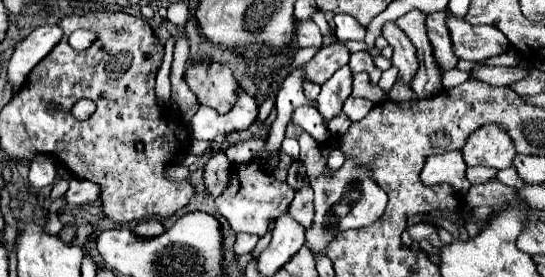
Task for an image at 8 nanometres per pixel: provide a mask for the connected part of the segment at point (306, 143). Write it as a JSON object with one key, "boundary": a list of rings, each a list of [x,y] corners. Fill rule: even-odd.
{"boundary":[[[304,132],[300,138],[300,160],[306,166],[306,174],[310,178],[310,186],[314,188],[314,222],[310,230],[306,232],[306,246],[310,252],[326,254],[328,244],[336,238],[338,232],[350,230],[356,226],[370,226],[374,224],[386,210],[388,194],[372,180],[372,170],[368,166],[362,166],[354,162],[354,158],[346,158],[344,166],[334,170],[329,176],[327,160],[322,157],[322,147],[308,132]]]}

